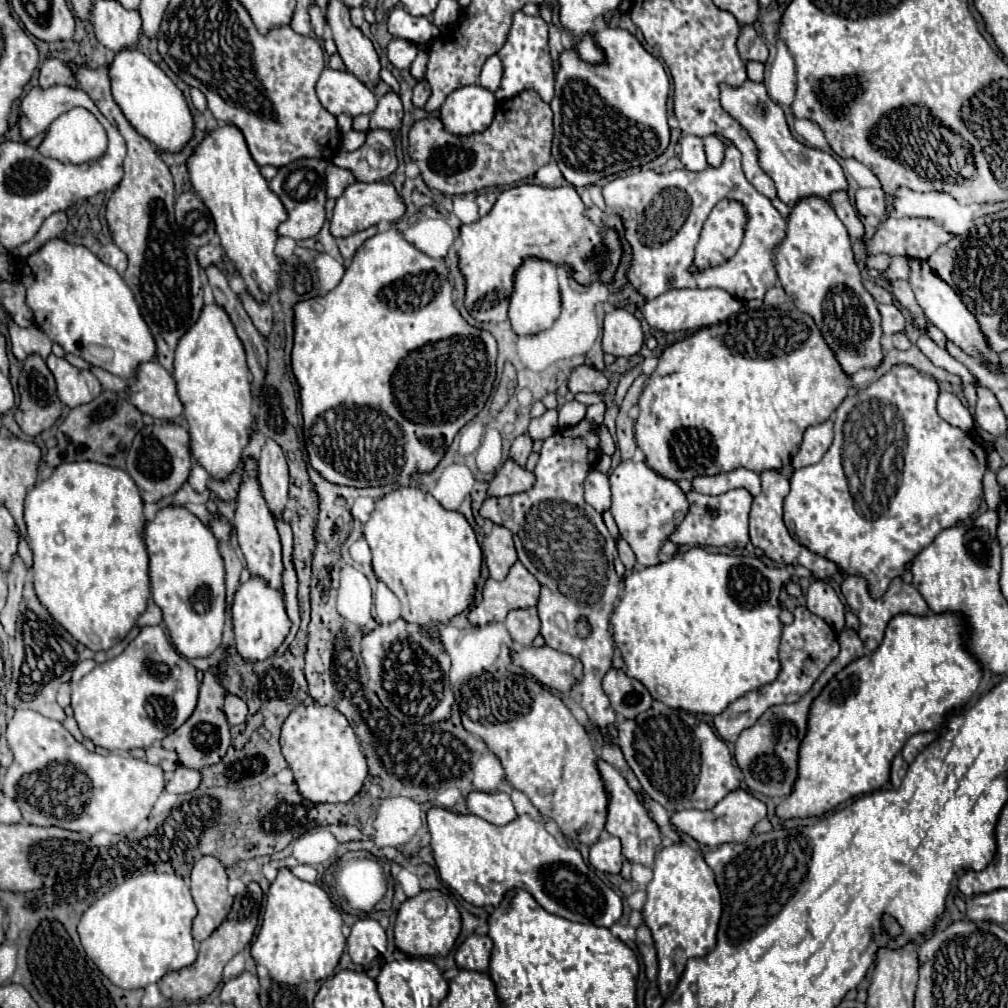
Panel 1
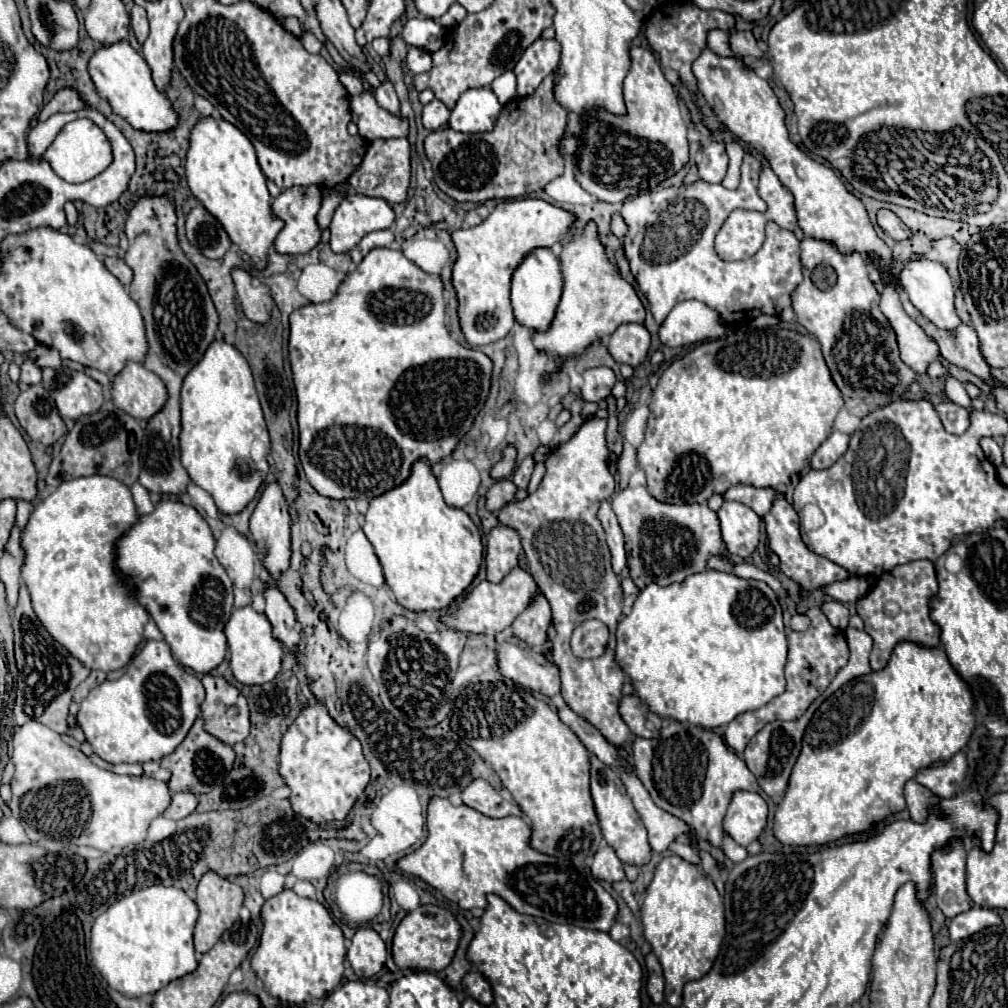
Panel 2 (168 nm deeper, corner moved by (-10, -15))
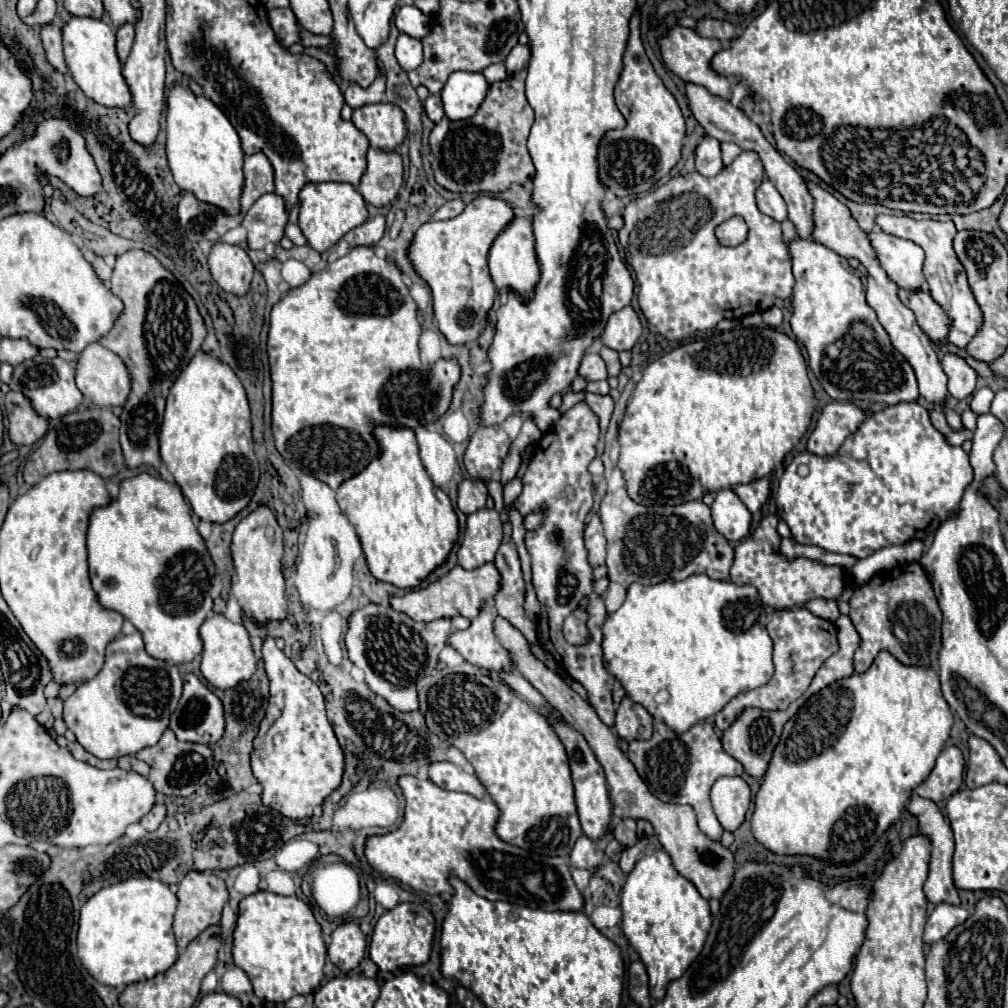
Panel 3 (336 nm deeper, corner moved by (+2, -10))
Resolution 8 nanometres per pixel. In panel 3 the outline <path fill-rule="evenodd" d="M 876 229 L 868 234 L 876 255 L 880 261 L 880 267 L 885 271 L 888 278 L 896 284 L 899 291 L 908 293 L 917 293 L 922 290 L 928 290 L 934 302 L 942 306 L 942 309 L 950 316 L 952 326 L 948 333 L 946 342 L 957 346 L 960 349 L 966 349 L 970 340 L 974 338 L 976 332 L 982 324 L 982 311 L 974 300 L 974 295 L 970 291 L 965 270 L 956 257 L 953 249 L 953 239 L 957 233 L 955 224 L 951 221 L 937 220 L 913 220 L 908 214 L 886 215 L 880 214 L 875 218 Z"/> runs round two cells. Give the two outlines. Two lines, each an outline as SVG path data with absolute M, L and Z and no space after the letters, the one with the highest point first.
M880 214L875 218L876 228L884 231L885 234L896 238L902 238L915 242L921 246L925 252L924 276L927 279L929 294L934 302L942 306L942 309L950 316L952 326L948 333L946 342L966 349L970 340L974 338L976 332L982 324L982 311L974 300L974 295L970 291L965 270L956 257L953 249L953 239L957 233L955 224L951 221L937 220L913 220L908 214L886 215Z
M879 228L868 234L880 267L899 291L917 293L928 290L924 276L925 252L915 242L885 234Z

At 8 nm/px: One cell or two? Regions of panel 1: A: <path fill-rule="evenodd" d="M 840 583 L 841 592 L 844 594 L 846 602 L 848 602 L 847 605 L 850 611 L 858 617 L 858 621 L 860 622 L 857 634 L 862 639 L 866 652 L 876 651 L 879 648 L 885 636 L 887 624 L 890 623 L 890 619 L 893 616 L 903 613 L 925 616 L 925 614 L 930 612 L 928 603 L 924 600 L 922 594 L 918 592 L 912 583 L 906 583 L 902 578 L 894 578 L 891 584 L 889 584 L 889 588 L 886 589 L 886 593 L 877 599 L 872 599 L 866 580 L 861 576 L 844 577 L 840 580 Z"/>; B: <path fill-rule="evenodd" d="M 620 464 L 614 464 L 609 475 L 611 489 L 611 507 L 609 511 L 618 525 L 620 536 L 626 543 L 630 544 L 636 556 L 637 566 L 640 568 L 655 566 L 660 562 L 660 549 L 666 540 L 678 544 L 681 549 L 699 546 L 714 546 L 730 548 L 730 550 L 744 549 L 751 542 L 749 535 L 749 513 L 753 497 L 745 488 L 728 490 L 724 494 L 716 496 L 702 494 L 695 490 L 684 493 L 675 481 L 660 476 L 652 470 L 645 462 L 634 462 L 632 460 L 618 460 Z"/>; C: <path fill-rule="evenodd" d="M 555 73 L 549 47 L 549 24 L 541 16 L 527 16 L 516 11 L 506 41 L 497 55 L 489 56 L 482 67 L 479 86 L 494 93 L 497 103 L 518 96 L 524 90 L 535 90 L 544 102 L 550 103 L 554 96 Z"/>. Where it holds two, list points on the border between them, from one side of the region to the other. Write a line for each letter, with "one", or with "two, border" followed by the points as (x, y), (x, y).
A: one
B: two, border (685, 493), (688, 509), (681, 522), (667, 536), (667, 539)
C: two, border (497, 54), (502, 72), (501, 80), (495, 89), (495, 93)

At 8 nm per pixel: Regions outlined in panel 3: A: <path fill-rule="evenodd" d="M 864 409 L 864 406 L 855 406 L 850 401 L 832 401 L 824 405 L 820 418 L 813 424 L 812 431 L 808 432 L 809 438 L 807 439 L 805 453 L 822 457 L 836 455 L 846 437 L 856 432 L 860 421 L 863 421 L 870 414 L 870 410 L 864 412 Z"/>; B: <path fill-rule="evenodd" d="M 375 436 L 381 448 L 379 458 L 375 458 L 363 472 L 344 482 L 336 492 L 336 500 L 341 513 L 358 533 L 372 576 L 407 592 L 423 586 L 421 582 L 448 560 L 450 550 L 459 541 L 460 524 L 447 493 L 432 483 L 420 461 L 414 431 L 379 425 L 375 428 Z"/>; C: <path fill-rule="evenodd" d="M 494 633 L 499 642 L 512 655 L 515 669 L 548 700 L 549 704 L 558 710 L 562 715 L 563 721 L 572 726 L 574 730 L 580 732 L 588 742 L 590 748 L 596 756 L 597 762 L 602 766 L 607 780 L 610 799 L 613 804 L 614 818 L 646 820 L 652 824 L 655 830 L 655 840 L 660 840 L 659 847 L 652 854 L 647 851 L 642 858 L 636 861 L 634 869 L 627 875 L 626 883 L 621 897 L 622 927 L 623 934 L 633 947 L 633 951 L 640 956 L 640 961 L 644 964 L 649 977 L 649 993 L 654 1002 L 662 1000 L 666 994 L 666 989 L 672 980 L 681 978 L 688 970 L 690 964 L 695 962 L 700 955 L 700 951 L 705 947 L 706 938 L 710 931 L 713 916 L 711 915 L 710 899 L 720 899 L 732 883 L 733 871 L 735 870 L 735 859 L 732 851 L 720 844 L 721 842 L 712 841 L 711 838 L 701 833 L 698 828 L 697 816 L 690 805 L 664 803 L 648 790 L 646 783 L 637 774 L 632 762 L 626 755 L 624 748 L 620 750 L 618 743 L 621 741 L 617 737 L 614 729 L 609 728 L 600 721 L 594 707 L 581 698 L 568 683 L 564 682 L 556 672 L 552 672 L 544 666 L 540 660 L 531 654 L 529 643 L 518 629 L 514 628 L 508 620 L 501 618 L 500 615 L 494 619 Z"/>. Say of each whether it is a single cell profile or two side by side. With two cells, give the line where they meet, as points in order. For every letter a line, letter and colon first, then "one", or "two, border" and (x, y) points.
A: one
B: one
C: two, border (658, 847), (662, 848), (669, 855), (673, 866), (709, 900)

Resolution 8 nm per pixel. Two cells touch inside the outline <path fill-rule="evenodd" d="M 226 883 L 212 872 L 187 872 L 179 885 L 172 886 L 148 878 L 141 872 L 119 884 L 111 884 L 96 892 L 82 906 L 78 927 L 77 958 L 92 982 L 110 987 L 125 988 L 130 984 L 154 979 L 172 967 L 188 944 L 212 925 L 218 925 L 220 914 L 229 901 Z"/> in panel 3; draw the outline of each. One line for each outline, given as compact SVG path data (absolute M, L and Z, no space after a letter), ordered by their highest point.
M197 870L187 872L179 885L175 887L175 894L178 898L177 912L174 916L173 929L177 948L182 953L188 947L188 944L198 937L201 932L212 925L218 925L220 914L225 904L229 901L229 893L226 883L212 872L199 872Z
M141 872L91 896L79 916L77 958L92 982L122 989L172 967L179 955L173 929L178 902L172 886Z

